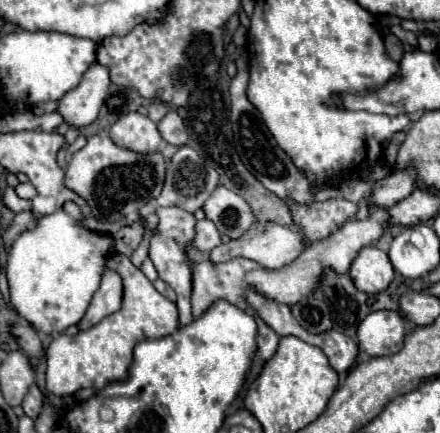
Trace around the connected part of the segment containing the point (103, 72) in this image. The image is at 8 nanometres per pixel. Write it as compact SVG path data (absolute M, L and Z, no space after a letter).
M94 63L82 77L80 85L68 91L60 101L56 113L64 117L64 123L70 127L88 127L96 117L106 99L110 85L108 69Z

